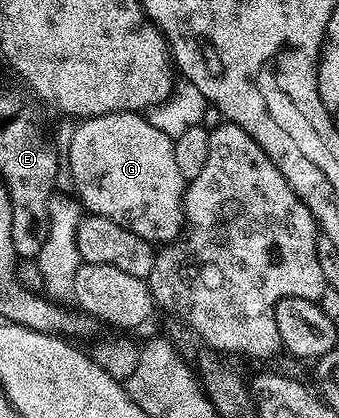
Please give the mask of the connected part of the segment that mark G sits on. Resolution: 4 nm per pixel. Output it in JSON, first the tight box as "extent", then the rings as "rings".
{"extent":[69,111,187,243],"rings":[[[116,111],[110,115],[94,115],[76,124],[69,139],[69,171],[77,186],[76,198],[86,212],[102,215],[143,237],[148,243],[172,243],[181,234],[185,222],[183,204],[187,182],[175,165],[174,140],[167,133],[155,129],[144,114],[135,111]]]}

